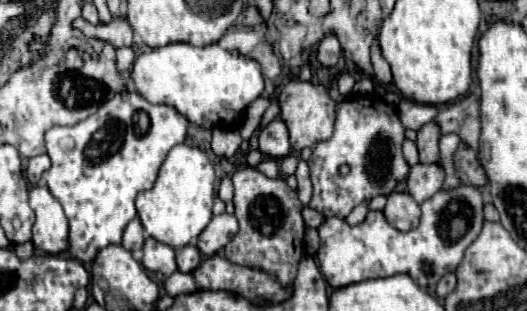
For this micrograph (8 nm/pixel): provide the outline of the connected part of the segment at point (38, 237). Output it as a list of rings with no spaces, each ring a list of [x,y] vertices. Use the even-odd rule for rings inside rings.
[[[34,186],[30,190],[30,206],[36,212],[32,228],[34,246],[46,254],[64,252],[68,248],[68,220],[60,202],[46,186]]]

